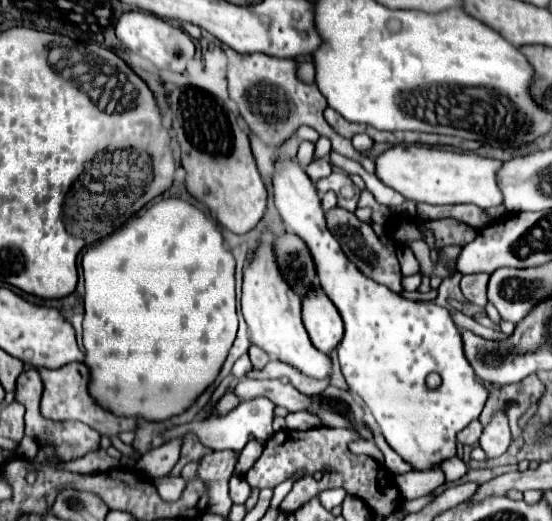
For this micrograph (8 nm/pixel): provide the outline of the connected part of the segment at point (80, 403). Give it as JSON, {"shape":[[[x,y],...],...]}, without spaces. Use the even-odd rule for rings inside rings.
{"shape":[[[71,362],[57,370],[49,368],[37,368],[41,380],[43,380],[43,398],[41,398],[41,412],[45,418],[51,420],[79,420],[97,430],[101,436],[117,436],[119,432],[131,432],[135,428],[135,418],[119,418],[103,410],[93,402],[93,398],[87,392],[89,384],[89,370],[83,362]]]}

